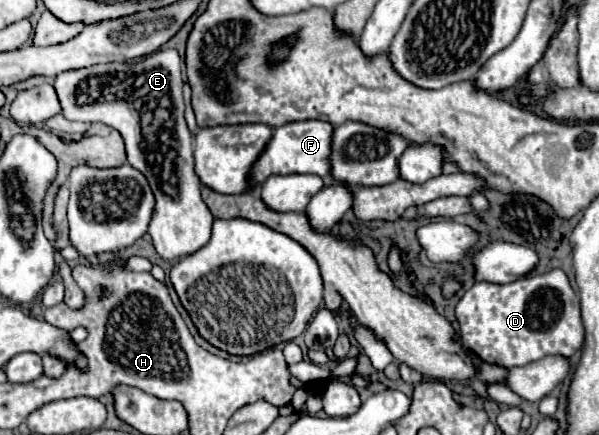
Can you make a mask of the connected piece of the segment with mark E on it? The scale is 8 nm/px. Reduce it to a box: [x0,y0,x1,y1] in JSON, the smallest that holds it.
[55,49,213,259]

